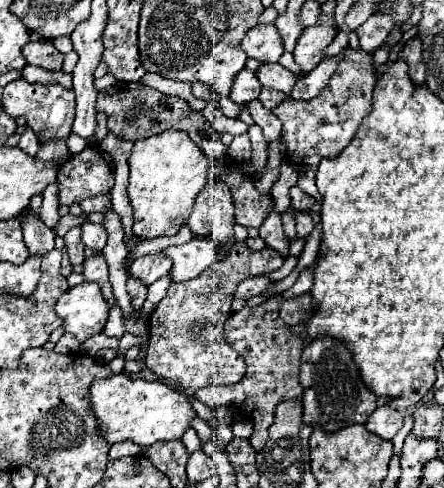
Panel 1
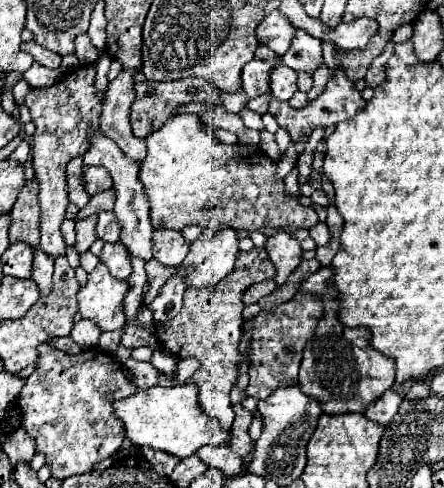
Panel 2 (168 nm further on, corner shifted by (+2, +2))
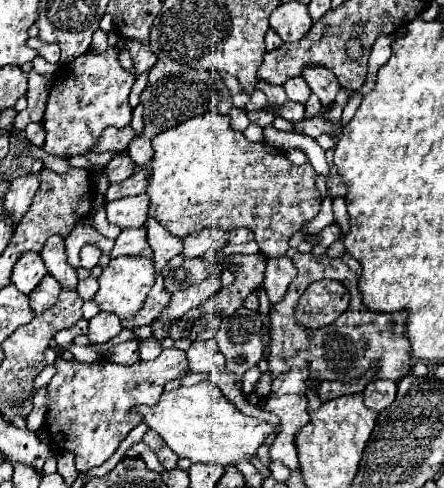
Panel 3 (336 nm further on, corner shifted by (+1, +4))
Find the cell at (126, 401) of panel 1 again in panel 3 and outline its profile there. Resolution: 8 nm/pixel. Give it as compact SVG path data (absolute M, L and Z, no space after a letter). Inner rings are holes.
M209 379L191 387L179 387L165 391L157 405L137 405L129 413L139 413L143 423L163 437L165 445L179 457L187 457L193 463L213 461L217 465L235 465L241 459L251 459L257 447L273 431L271 423L243 415Z

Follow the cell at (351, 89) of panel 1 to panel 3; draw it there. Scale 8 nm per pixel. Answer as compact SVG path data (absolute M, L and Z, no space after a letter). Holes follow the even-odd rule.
M257 83L257 89L261 89L269 101L269 105L273 105L275 109L283 107L289 97L285 97L285 91L281 89L281 85L265 85L265 83Z

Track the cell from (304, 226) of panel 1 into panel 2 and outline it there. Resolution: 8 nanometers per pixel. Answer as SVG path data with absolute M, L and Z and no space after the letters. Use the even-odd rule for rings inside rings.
M318 223L310 229L310 237L314 239L314 243L320 247L320 245L326 245L330 241L330 231L328 231L328 225L326 223Z

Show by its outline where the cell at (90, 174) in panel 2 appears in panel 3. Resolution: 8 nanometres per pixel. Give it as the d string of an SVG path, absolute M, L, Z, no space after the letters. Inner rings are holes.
M117 155L117 157L113 157L105 167L103 167L103 171L105 171L105 177L107 177L107 181L113 185L113 183L121 183L121 181L125 181L127 177L131 177L133 175L133 161L127 157L127 155Z

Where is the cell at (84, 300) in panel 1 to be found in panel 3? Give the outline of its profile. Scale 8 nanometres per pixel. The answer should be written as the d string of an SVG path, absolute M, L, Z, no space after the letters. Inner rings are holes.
M117 257L111 259L107 267L103 267L103 273L99 275L99 291L95 293L93 301L99 305L101 311L115 313L119 319L129 319L141 309L153 283L155 269L151 261L145 261L141 257Z

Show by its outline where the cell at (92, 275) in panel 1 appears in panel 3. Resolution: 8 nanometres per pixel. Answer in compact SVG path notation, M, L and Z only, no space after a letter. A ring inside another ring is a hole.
M123 229L121 235L115 239L115 247L111 249L111 257L145 257L153 259L153 251L145 245L145 231L139 229Z

